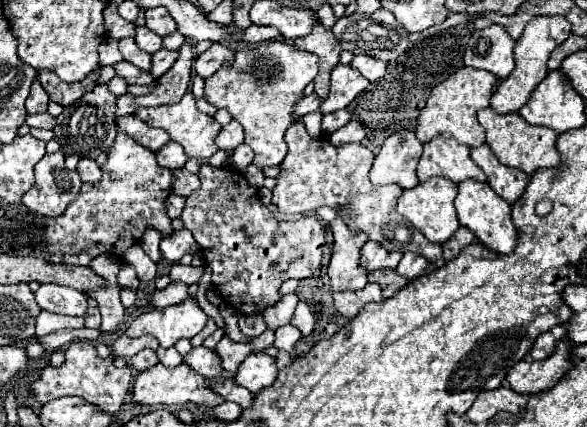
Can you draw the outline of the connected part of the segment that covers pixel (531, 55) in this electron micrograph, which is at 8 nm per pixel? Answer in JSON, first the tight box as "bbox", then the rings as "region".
{"bbox":[490,16,570,114],"region":[[[538,16],[538,18],[532,18],[530,24],[526,24],[526,30],[524,34],[520,36],[520,40],[516,42],[514,46],[514,60],[516,60],[516,68],[514,72],[502,80],[496,88],[496,92],[492,94],[492,100],[490,100],[490,108],[498,114],[512,114],[512,112],[518,112],[530,98],[530,94],[534,92],[534,88],[546,78],[548,70],[546,70],[546,62],[548,62],[548,56],[550,52],[562,44],[566,38],[570,36],[570,22],[566,22],[566,18],[546,18],[546,16]]]}

